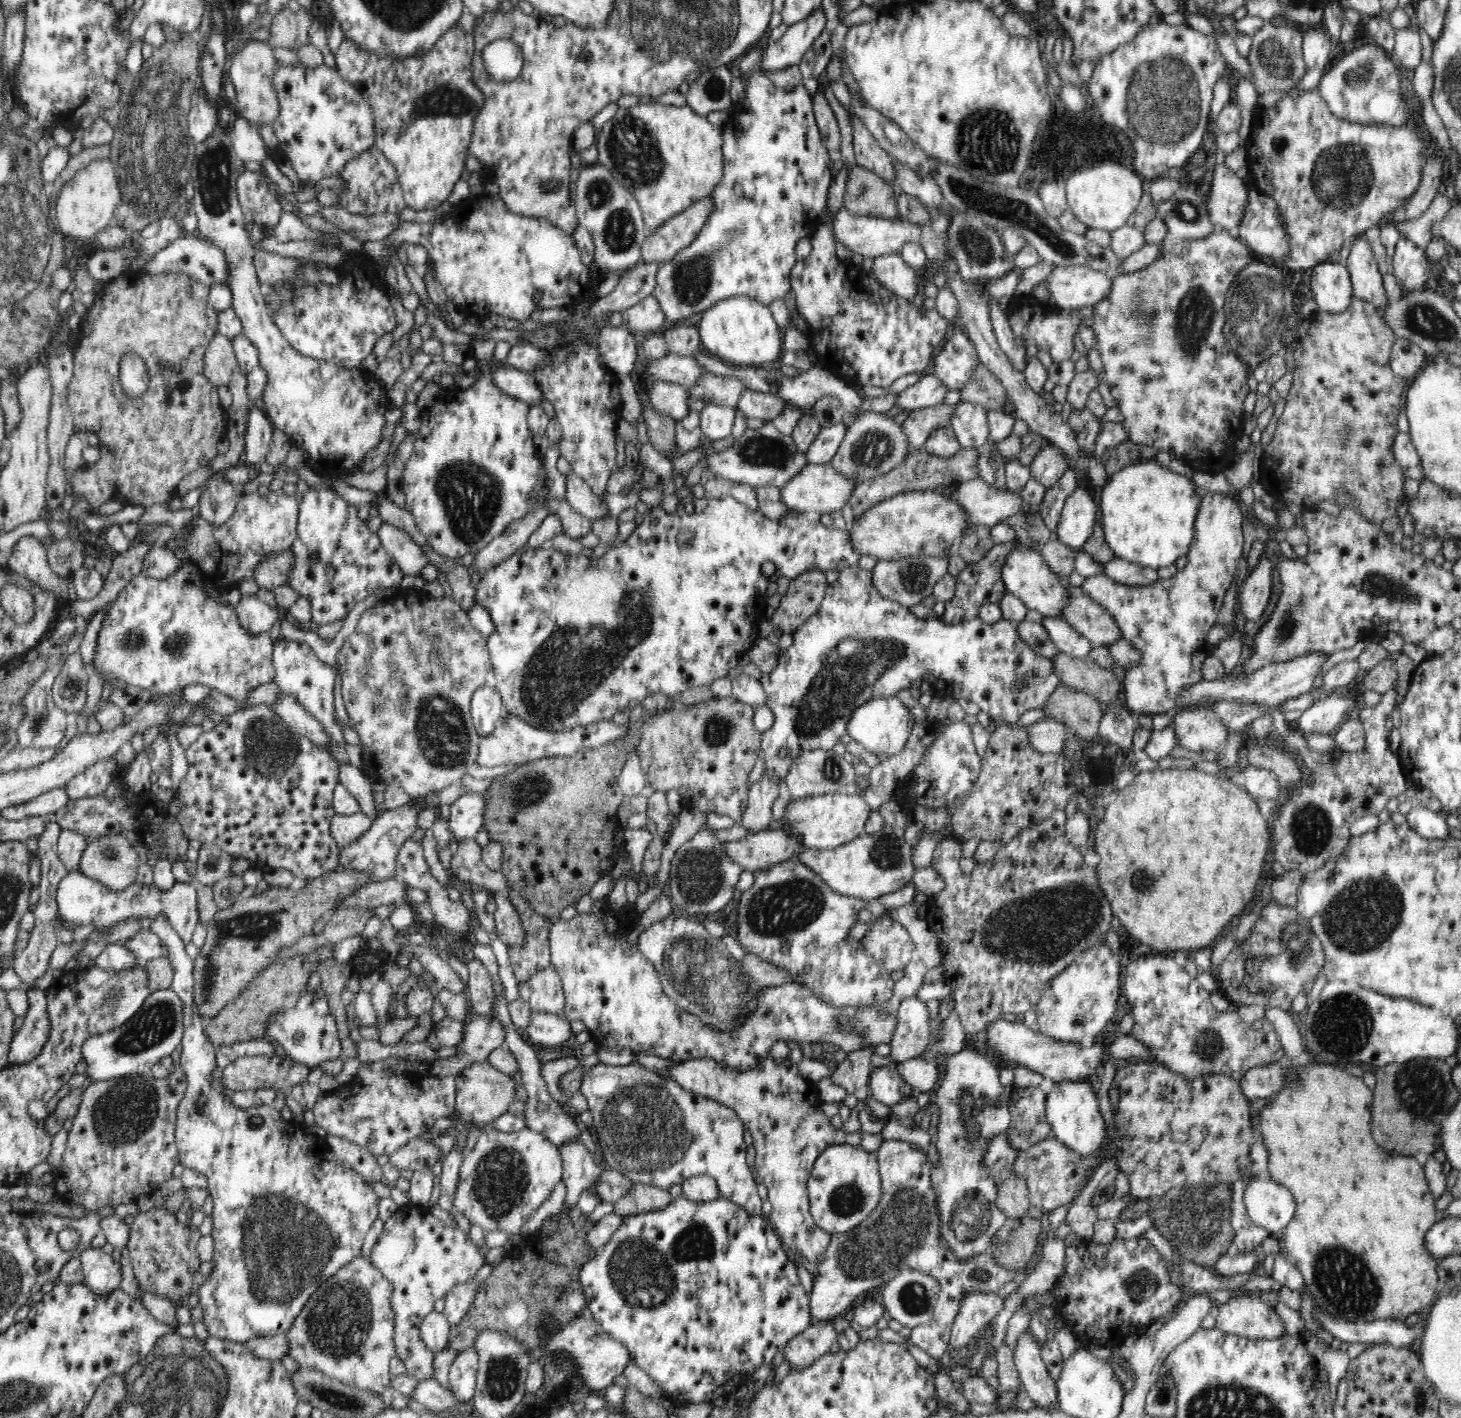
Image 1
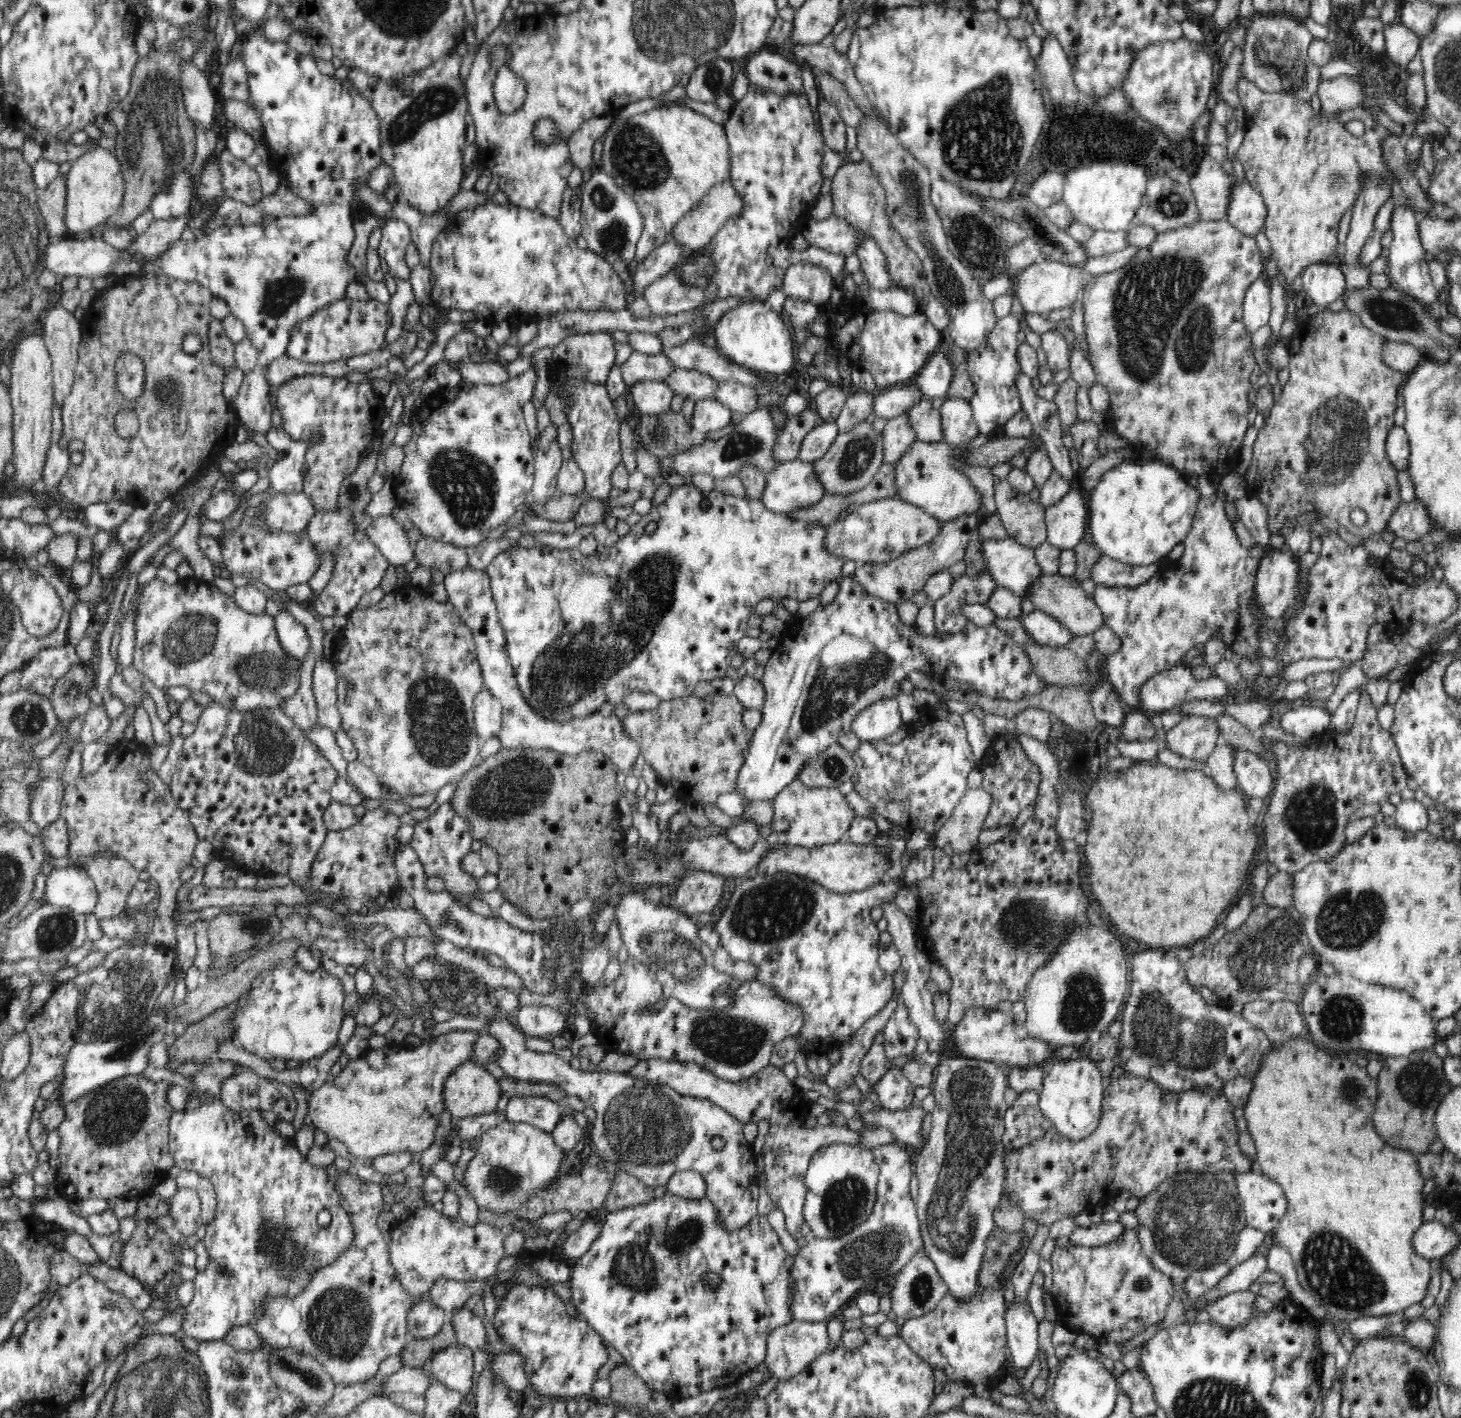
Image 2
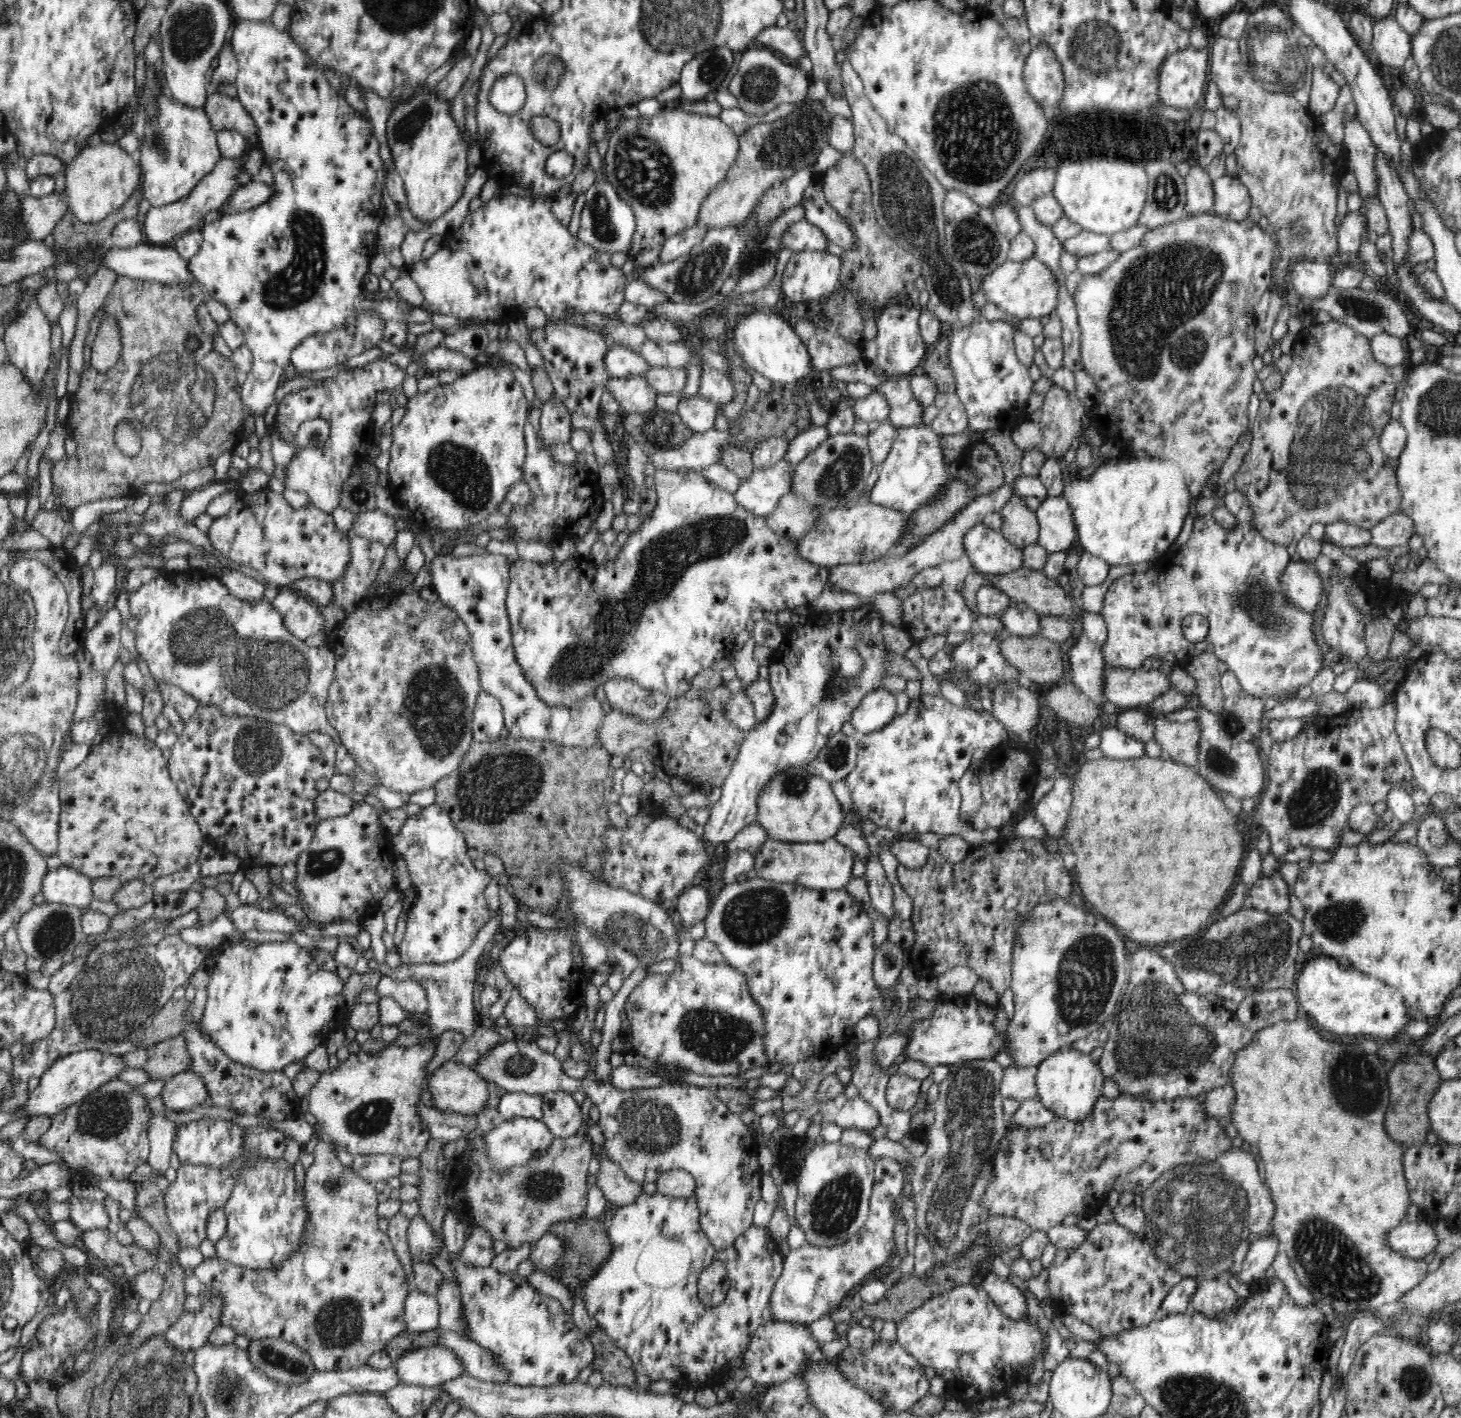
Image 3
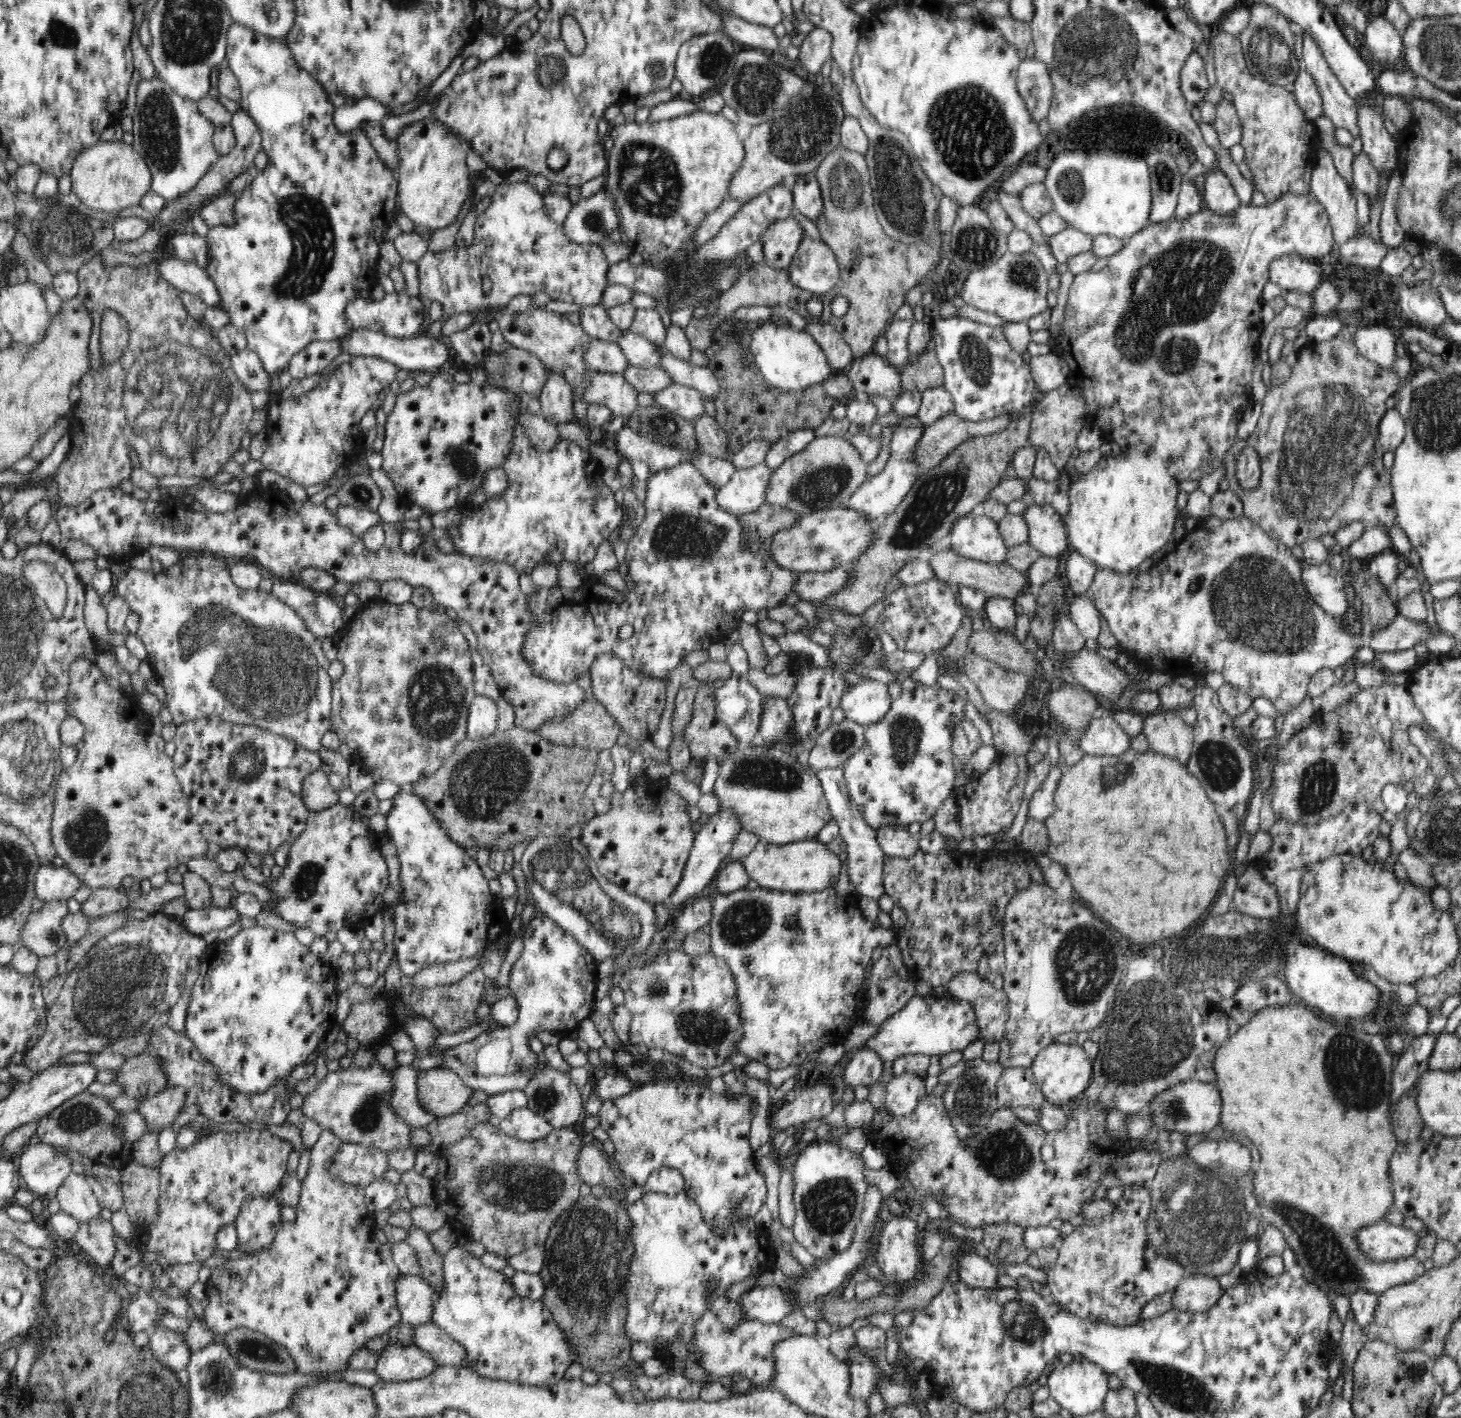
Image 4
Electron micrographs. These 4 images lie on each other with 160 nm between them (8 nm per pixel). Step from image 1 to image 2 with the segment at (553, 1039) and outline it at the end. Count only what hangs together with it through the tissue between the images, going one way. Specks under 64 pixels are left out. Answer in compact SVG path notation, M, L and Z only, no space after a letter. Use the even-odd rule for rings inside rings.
M534 1004L520 1006L517 1012L518 1028L527 1036L547 1039L559 1036L564 1030L564 1018L560 1009Z

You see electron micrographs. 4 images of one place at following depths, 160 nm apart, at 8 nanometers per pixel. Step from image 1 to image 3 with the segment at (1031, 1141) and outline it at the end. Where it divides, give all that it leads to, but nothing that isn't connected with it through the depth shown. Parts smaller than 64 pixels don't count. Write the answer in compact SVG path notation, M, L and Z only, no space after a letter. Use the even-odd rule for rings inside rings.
M1039 1098L1023 1100L1017 1111L1005 1123L1005 1128L1010 1130L1012 1126L1019 1128L1042 1128L1056 1118Z

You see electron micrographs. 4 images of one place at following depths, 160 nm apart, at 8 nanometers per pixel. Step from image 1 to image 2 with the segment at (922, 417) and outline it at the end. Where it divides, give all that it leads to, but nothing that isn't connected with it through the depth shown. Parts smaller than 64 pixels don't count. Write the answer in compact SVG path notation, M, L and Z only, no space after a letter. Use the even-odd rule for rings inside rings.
M908 415L888 420L882 430L884 441L884 462L894 463L904 456L904 452L916 442L917 438L908 421Z

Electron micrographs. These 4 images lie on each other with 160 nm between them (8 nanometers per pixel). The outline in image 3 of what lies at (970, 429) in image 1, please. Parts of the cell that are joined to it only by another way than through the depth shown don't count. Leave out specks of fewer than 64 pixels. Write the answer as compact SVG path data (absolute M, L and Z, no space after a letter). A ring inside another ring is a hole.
M956 392L938 393L934 404L938 408L938 414L929 426L940 436L960 434L969 426L968 415Z

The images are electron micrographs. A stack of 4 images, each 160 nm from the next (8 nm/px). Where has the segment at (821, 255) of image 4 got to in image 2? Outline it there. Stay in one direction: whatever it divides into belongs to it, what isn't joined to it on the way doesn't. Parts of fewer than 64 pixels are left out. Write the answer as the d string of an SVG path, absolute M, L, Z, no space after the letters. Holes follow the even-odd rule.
M800 262L792 264L785 273L782 290L787 297L812 303L819 308L830 304L833 282L834 278L826 268Z

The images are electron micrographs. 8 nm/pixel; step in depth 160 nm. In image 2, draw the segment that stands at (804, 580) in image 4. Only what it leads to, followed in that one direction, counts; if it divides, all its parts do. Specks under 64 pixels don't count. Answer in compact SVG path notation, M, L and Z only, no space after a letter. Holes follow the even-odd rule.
M965 515L952 521L946 521L940 526L940 534L934 537L928 544L908 550L886 563L859 564L854 572L862 589L869 595L879 599L896 603L910 601L914 594L924 590L924 584L933 574L944 571L956 562L965 558L965 550L972 538L979 535L979 515Z

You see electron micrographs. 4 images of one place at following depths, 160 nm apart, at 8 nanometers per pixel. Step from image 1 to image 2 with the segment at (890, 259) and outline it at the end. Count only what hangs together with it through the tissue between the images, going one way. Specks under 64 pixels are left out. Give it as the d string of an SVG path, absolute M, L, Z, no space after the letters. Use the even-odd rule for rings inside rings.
M864 236L856 256L860 259L860 269L864 271L866 282L872 288L886 291L892 287L886 256L872 238Z

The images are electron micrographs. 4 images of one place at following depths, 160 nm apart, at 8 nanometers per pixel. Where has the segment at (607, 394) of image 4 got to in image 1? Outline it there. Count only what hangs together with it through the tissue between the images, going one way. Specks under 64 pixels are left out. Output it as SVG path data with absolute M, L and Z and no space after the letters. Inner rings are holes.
M648 381L644 390L652 406L650 410L670 415L676 421L688 416L690 395L686 387L670 382Z

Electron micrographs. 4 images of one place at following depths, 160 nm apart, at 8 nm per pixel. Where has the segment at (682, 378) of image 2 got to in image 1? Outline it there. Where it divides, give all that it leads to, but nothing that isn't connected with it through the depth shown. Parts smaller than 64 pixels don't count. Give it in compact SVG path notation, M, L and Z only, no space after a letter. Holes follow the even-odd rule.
M707 373L694 387L686 387L690 400L702 398L707 403L736 408L740 396L746 392L745 384L737 377Z

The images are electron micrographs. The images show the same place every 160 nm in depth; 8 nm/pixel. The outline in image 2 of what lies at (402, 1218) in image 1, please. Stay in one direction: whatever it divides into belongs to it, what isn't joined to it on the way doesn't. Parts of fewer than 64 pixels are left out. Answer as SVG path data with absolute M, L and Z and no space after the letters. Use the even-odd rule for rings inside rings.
M432 1206L411 1210L410 1216L402 1220L402 1224L394 1223L390 1228L390 1248L388 1253L391 1264L404 1290L411 1296L412 1304L420 1301L420 1296L430 1290L432 1284L439 1280L465 1281L468 1279L486 1278L497 1273L499 1262L505 1258L504 1240L507 1236L502 1234L500 1228L479 1222L476 1226L467 1226L461 1219L450 1219L440 1212L436 1212Z

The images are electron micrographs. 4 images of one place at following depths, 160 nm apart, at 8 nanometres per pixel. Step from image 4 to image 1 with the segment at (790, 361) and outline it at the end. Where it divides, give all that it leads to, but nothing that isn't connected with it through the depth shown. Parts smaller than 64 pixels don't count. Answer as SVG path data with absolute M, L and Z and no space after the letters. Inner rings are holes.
M734 296L722 300L703 312L698 323L702 349L733 365L768 367L779 365L782 352L782 329L774 320L770 309L746 296Z

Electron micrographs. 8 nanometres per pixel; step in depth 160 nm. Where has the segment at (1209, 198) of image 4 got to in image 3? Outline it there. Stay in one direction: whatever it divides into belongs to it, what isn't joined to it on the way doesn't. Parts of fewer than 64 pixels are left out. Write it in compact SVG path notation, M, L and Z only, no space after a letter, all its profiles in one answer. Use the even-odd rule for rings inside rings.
M1223 175L1212 180L1214 187L1213 213L1223 219L1242 223L1248 219L1252 199L1248 189L1237 176Z

